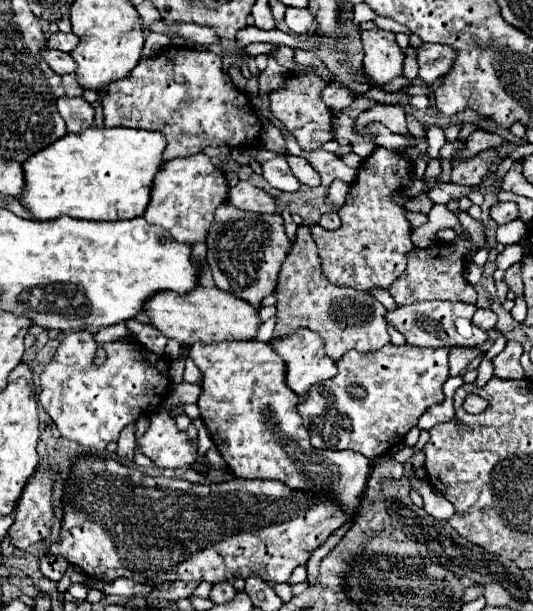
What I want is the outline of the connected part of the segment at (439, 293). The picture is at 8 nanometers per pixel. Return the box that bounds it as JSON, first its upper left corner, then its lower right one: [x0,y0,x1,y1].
[388,212,488,304]

